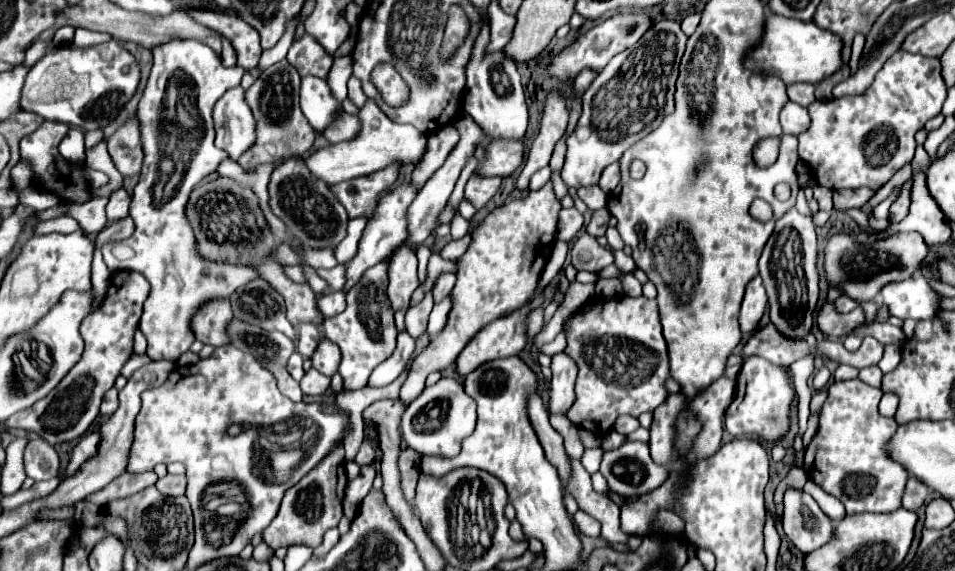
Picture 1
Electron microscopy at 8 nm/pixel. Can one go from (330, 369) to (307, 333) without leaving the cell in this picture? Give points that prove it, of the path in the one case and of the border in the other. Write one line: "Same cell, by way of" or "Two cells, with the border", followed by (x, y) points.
Two cells, with the border (311, 358), (318, 343), (321, 341), (321, 333), (315, 324)

